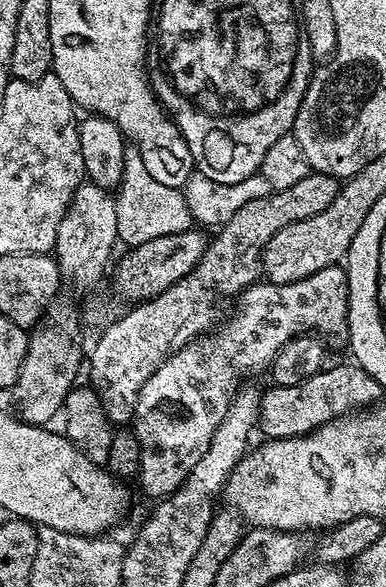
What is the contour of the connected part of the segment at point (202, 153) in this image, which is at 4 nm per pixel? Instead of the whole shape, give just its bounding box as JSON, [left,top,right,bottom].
[156,53,313,185]

